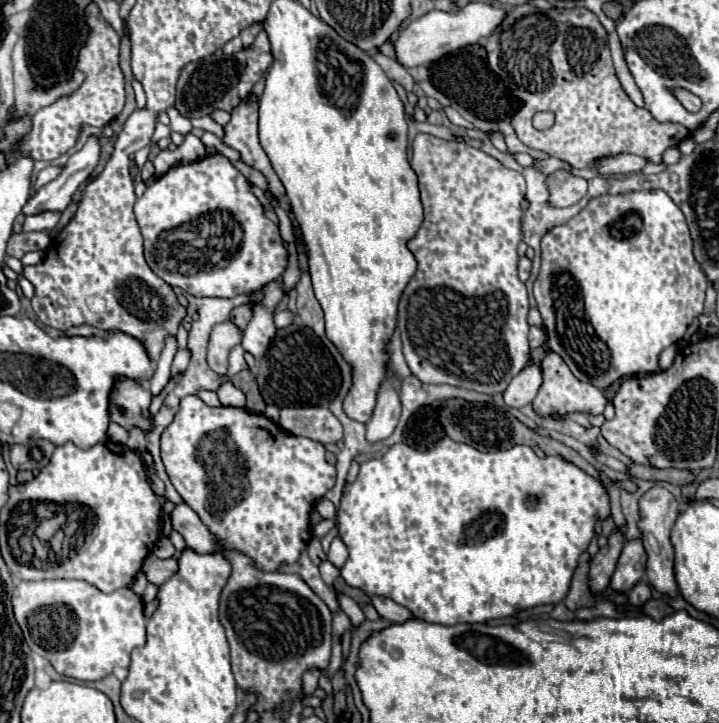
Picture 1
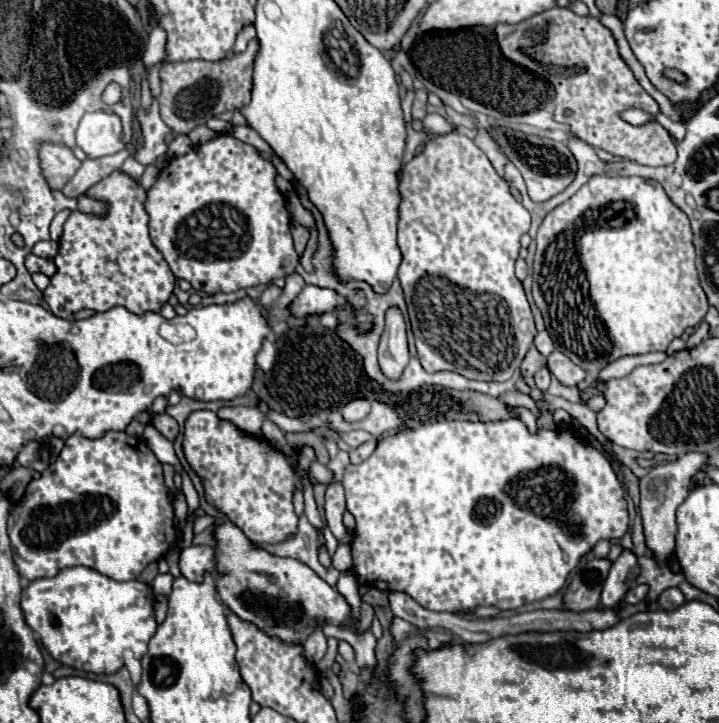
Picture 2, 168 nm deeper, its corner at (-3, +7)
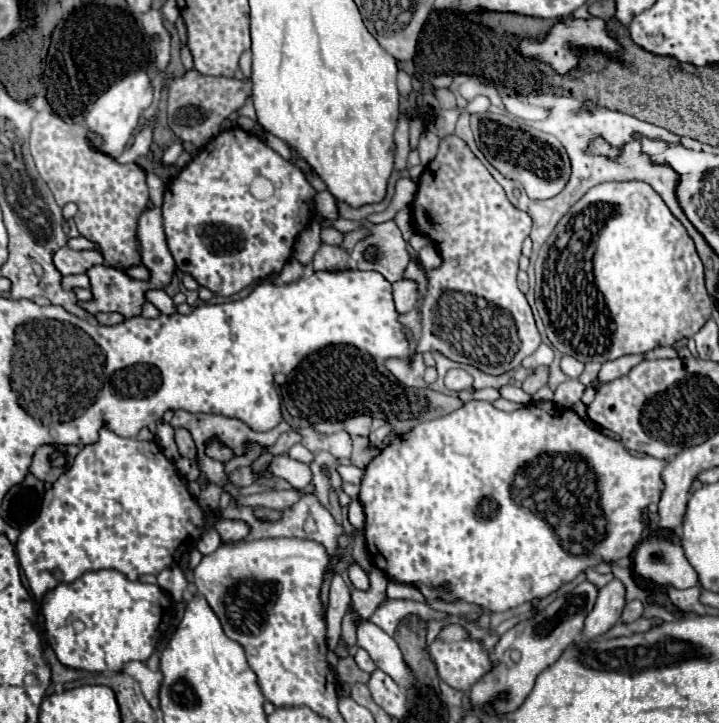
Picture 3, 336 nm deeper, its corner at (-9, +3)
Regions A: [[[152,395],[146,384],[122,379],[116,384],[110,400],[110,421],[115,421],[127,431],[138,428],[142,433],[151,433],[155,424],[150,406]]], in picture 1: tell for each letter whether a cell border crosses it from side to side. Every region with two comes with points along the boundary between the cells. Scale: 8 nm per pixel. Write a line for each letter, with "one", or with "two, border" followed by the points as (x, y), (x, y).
A: one

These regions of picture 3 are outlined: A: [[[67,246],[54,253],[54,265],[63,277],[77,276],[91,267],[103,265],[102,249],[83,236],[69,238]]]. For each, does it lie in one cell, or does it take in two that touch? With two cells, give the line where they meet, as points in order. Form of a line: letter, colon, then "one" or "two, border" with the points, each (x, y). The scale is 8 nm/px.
A: two, border (67, 246), (73, 249), (94, 248), (100, 254)

